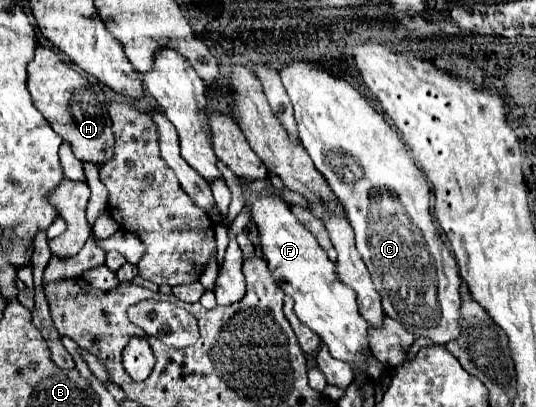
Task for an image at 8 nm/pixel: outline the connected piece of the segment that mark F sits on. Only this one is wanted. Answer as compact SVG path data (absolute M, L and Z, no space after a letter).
M239 178L239 184L243 188L249 216L259 230L263 258L269 264L273 280L285 294L293 298L295 314L303 324L321 336L333 358L339 358L343 362L359 362L365 370L367 356L363 354L363 350L369 348L369 342L365 340L369 324L359 314L355 292L337 280L333 262L329 260L327 252L317 244L317 240L293 216L289 206L279 196L263 196L257 190L249 190L251 180L245 178Z

